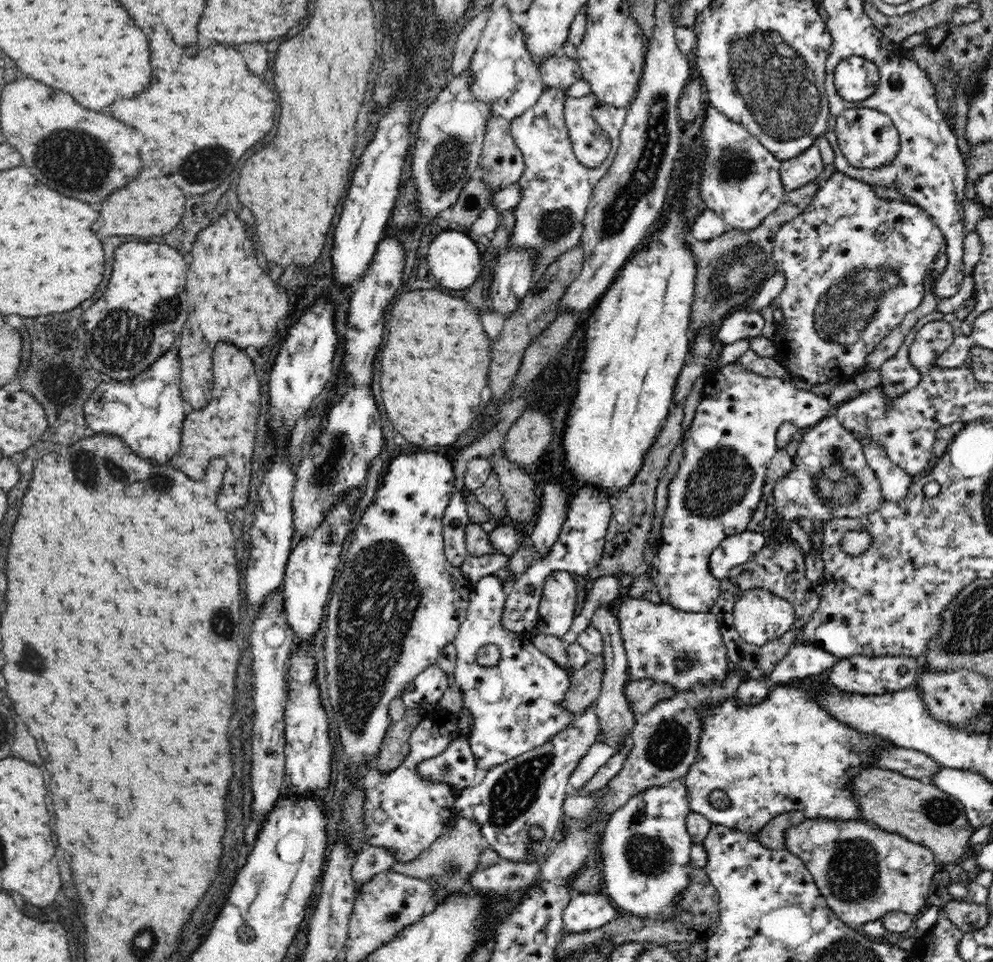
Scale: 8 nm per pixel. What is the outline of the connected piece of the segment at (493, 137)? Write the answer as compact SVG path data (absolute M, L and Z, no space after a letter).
M491 114L487 120L477 176L485 186L506 187L517 183L525 162L510 132L511 121Z

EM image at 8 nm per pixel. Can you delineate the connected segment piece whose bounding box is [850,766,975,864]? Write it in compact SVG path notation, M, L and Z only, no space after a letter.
M876 766L862 768L850 783L854 798L860 803L863 820L930 848L938 862L954 863L971 846L970 836L975 830L966 817L964 805L936 785Z

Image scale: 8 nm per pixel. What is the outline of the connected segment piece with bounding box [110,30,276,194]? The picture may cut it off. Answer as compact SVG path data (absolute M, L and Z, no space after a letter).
M154 30L148 38L152 64L150 88L146 88L142 96L136 96L132 100L114 102L110 106L110 112L116 120L130 124L144 134L146 142L140 148L140 158L146 166L150 166L152 162L158 164L162 172L168 174L174 184L188 194L210 192L212 188L220 186L222 180L234 170L240 156L258 140L262 140L274 126L274 94L272 90L268 90L262 78L246 68L244 58L234 48L218 44L218 50L208 48L192 58L182 54L182 50L172 42L172 36L168 36L168 32Z

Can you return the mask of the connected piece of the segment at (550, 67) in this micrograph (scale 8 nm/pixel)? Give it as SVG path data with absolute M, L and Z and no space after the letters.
M562 52L554 53L549 59L544 59L537 67L546 86L562 89L562 92L582 79L578 62Z

